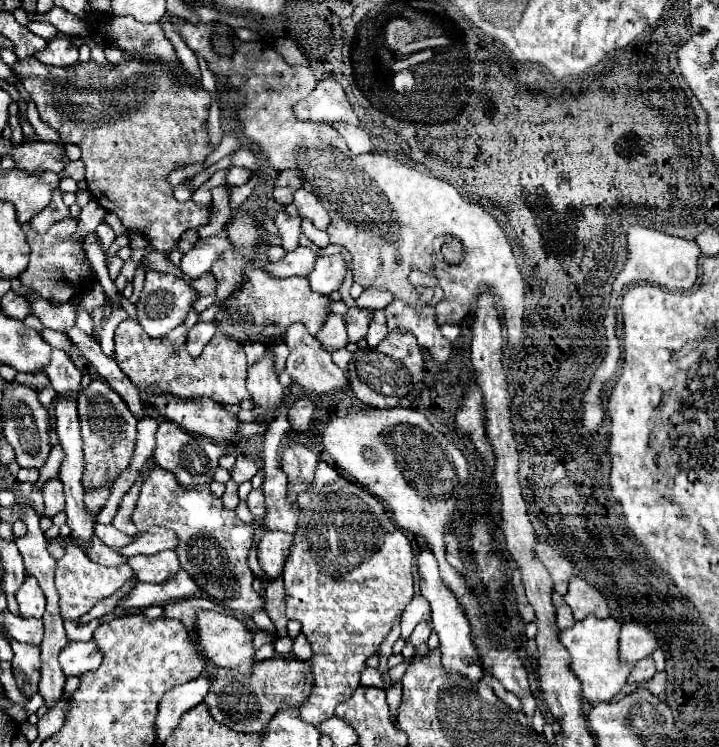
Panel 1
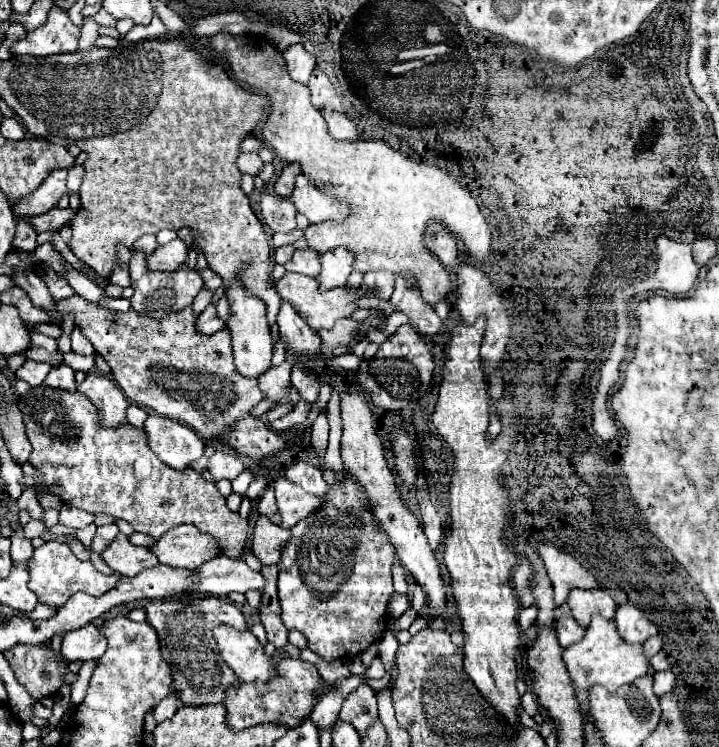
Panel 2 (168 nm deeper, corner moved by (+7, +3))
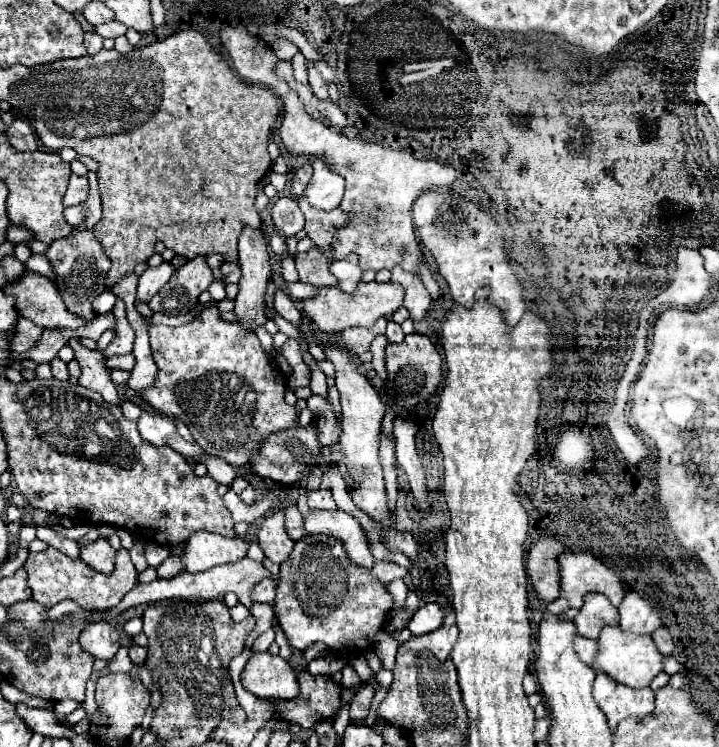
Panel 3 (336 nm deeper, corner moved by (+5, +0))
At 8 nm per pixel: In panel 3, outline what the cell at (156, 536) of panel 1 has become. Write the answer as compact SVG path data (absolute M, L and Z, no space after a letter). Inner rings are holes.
M195 532L185 542L181 560L187 572L203 572L221 564L239 562L247 556L247 542L243 538L227 538L211 532Z

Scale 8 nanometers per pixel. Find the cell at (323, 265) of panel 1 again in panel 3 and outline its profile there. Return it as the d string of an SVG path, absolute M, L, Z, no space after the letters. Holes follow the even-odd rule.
M349 254L347 260L333 260L331 272L339 280L339 288L343 292L353 294L361 282L361 268L357 264L357 254Z

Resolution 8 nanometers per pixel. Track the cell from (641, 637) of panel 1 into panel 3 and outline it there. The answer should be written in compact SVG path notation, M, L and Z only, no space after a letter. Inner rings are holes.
M627 592L619 606L619 626L635 634L653 634L661 624L659 612L637 592Z

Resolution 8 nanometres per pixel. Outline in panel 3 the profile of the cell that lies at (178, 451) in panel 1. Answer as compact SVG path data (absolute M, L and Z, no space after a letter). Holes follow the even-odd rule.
M143 412L137 420L139 434L145 442L151 442L153 446L163 446L167 434L175 432L175 424L171 418L163 414L153 414L153 412Z

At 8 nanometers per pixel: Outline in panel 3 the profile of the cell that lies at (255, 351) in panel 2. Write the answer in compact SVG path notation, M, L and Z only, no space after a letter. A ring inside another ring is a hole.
M245 226L239 234L239 266L241 266L241 280L239 280L239 294L235 298L235 314L239 318L239 324L243 328L257 328L263 326L267 322L267 316L263 312L265 306L265 286L267 286L267 278L271 274L271 266L269 266L269 252L267 252L267 238L265 238L265 230L259 228L251 228Z

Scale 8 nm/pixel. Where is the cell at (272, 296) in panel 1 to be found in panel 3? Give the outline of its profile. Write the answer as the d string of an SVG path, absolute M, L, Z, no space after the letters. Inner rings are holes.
M361 282L355 294L347 294L339 288L321 288L319 296L315 296L311 300L303 300L301 306L309 314L309 318L323 332L329 332L329 334L335 334L335 332L341 332L341 330L353 328L353 326L371 328L381 316L393 316L393 312L403 306L403 286L399 286L395 282L385 282L385 284Z

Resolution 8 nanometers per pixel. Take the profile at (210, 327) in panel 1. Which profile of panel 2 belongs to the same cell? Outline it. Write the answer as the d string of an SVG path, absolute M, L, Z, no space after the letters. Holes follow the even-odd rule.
M207 305L207 309L197 317L197 325L195 325L197 333L201 333L201 335L213 335L223 327L225 327L225 323L217 317L217 311L213 305Z

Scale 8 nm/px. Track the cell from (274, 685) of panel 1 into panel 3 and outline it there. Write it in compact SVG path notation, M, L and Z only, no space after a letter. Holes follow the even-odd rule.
M307 670L299 672L299 686L301 694L295 700L275 702L275 712L281 714L283 720L299 724L301 728L309 730L323 718L333 718L341 708L341 686L331 680L331 676L313 676Z

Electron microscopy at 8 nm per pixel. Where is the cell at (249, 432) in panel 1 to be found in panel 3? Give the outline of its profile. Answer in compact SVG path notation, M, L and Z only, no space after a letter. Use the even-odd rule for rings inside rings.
M313 394L309 398L309 410L313 412L313 422L319 432L321 446L331 446L331 444L339 442L341 424L337 422L337 414L333 412L329 398L321 398L321 396Z

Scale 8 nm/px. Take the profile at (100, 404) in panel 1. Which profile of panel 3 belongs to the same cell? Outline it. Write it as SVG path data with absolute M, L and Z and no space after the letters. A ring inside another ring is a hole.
M69 338L67 346L71 346L75 350L75 360L81 366L79 384L99 392L107 402L119 406L121 400L119 400L115 384L111 382L111 376L109 376L111 370L105 366L105 356L97 350L85 348L79 338Z

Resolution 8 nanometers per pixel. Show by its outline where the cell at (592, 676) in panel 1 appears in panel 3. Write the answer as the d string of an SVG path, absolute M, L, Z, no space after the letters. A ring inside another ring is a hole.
M605 626L601 630L601 636L597 640L599 654L595 658L593 668L603 670L613 680L629 686L629 688L645 688L651 684L651 680L663 670L663 656L659 654L657 646L653 644L653 638L649 634L627 634L619 626Z

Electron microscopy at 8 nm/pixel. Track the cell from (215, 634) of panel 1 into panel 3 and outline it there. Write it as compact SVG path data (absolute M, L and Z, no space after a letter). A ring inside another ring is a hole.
M269 652L253 654L241 674L241 684L257 698L291 700L299 696L295 670L281 656L271 656Z

